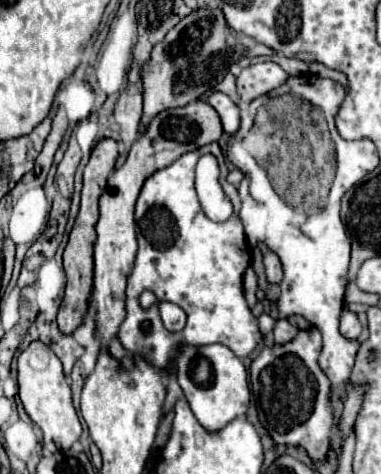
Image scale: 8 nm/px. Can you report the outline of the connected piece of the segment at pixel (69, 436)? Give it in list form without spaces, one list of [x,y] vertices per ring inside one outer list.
[[[32,341],[18,357],[18,389],[28,417],[42,429],[44,447],[52,453],[70,449],[82,435],[82,425],[72,405],[72,393],[62,373],[62,363],[42,341]]]

